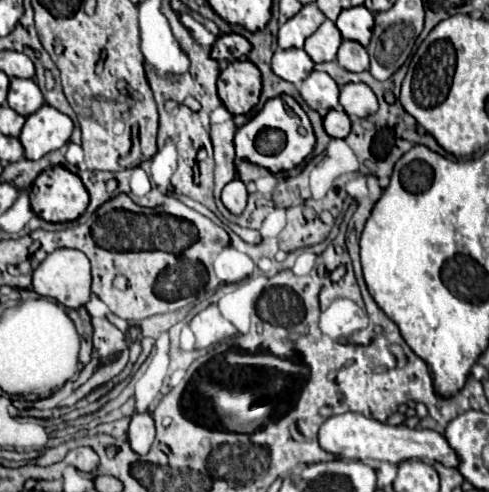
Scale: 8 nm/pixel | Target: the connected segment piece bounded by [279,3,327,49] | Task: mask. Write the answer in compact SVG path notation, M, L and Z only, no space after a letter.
M315 3L305 5L295 17L291 17L281 29L279 29L279 47L281 49L301 49L305 39L309 35L313 35L319 25L325 21L327 17L321 13L321 9L317 9Z

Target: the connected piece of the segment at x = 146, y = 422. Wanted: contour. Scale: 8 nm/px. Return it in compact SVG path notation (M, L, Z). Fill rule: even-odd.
M149 411L145 413L135 413L131 417L131 425L129 425L129 443L131 449L137 453L147 453L153 439L155 439L155 421L153 415Z

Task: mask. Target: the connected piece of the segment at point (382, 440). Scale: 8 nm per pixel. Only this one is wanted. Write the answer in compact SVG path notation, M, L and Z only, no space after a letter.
M343 413L329 417L319 431L319 443L325 451L331 451L339 455L341 459L359 459L363 463L367 461L391 461L401 463L405 459L431 459L439 461L447 467L457 467L457 457L453 449L449 447L447 439L439 435L437 431L429 429L411 429L407 425L385 425L381 421L375 421L371 417L365 417L361 413Z

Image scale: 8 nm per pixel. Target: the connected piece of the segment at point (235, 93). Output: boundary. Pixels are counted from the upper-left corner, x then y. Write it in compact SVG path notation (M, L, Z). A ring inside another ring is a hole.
M233 61L221 71L217 89L231 115L245 115L259 103L261 73L251 61Z

